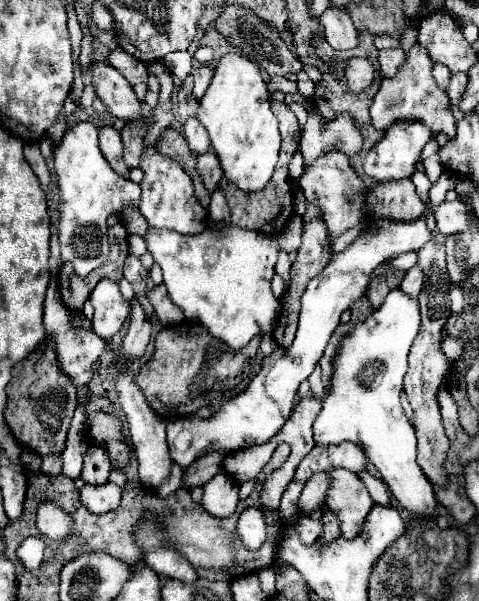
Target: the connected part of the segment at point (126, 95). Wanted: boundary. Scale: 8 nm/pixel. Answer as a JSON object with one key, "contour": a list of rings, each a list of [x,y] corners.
{"contour":[[[94,62],[92,68],[92,86],[96,90],[96,96],[102,100],[102,104],[110,110],[112,116],[122,118],[126,122],[140,120],[140,102],[136,100],[136,94],[132,92],[132,86],[116,68]]]}

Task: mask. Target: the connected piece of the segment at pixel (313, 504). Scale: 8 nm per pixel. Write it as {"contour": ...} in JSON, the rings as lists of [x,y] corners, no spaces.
{"contour":[[[318,472],[318,474],[314,474],[314,476],[306,482],[306,486],[304,486],[304,490],[302,490],[302,494],[300,494],[298,502],[296,502],[298,510],[300,510],[304,516],[308,516],[312,510],[322,508],[322,504],[324,504],[324,492],[326,492],[326,490],[328,490],[328,472]]]}

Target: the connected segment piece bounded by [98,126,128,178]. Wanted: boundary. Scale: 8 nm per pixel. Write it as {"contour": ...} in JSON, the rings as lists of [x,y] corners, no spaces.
{"contour":[[[102,126],[100,132],[98,132],[98,144],[100,144],[100,150],[102,150],[104,158],[112,166],[112,170],[126,178],[128,176],[128,166],[124,164],[124,158],[122,158],[120,132],[112,126]]]}

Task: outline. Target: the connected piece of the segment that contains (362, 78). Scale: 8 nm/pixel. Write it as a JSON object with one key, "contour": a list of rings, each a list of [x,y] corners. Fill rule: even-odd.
{"contour":[[[350,58],[344,68],[344,78],[348,78],[346,86],[348,82],[356,82],[366,90],[374,82],[374,64],[368,58]]]}

